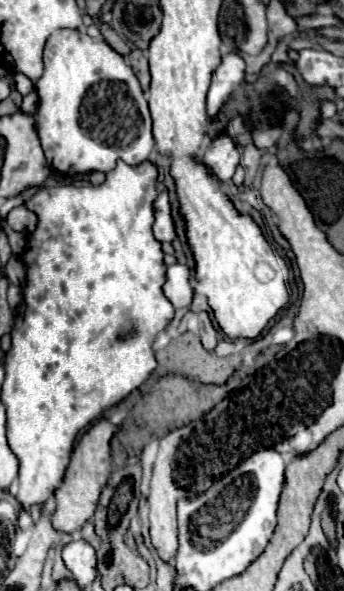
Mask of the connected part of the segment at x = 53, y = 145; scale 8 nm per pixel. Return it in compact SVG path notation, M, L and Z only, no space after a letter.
M84 30L54 32L44 48L44 74L36 82L36 90L40 98L34 118L50 168L62 174L110 172L120 158L130 166L138 166L150 156L154 148L154 138L148 102L132 68L104 40L96 42Z

